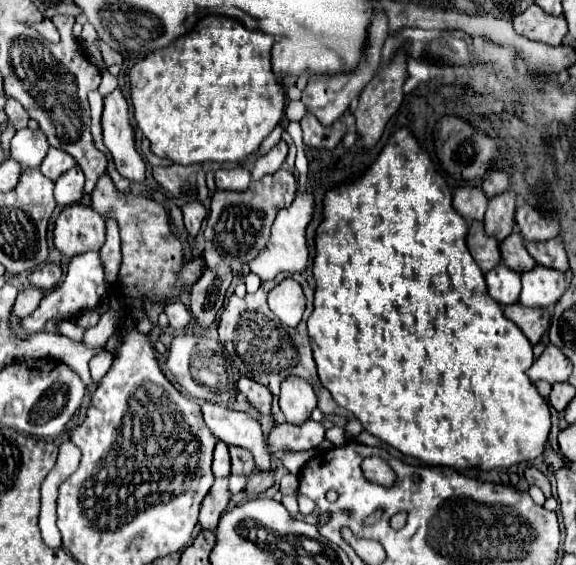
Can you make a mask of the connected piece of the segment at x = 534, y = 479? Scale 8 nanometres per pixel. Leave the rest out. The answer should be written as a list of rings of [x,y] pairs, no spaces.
[[[535,467],[527,469],[525,471],[525,479],[527,479],[529,485],[537,485],[545,493],[545,497],[551,497],[551,483],[539,469],[535,469]]]

